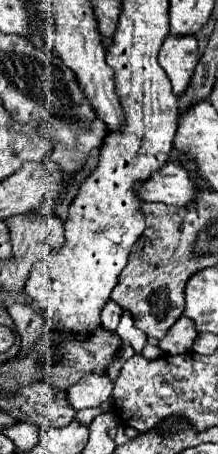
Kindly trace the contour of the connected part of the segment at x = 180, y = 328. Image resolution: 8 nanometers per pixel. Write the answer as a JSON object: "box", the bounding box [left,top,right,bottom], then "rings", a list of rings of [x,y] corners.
{"box":[159,317,197,355],"rings":[[[181,317],[167,331],[167,335],[163,339],[159,339],[159,349],[165,355],[183,355],[183,353],[189,353],[191,351],[195,337],[197,337],[195,323],[191,323],[191,319]]]}

